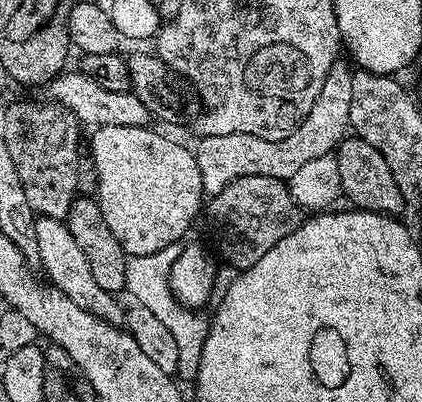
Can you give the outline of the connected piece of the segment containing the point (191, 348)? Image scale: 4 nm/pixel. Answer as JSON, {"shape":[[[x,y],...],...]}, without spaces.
{"shape":[[[170,244],[165,250],[148,256],[128,256],[125,266],[126,291],[132,292],[138,303],[153,310],[153,314],[157,314],[157,318],[161,318],[161,322],[165,322],[169,326],[169,331],[173,333],[173,339],[177,342],[178,379],[191,382],[194,381],[197,370],[201,366],[201,350],[205,350],[209,320],[206,315],[199,316],[203,314],[180,304],[178,298],[171,293],[171,267],[173,262],[177,262],[179,250],[179,244]]]}

